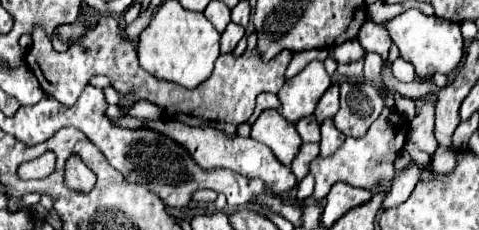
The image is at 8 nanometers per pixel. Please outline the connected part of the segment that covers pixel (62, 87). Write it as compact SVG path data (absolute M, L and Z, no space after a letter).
M103 16L95 28L89 28L85 32L85 36L77 44L73 44L73 48L69 48L67 52L61 52L61 54L53 50L47 32L43 28L35 28L33 44L25 55L25 62L35 74L41 88L45 90L45 94L53 96L55 100L59 100L65 106L73 106L77 102L79 94L83 92L83 88L89 86L89 80L93 76L103 74L111 80L113 88L119 94L129 94L131 90L135 92L133 98L123 98L119 102L121 106L129 106L135 100L151 100L151 102L159 104L167 112L167 116L171 116L175 120L183 120L185 124L191 124L191 126L199 126L199 124L207 124L207 122L221 122L223 128L219 128L219 130L223 130L227 134L235 134L237 126L243 124L253 114L257 94L261 94L261 92L277 94L279 92L279 88L285 82L285 78L283 78L285 68L289 66L291 58L293 58L291 50L279 52L267 64L261 62L257 50L253 50L253 52L245 50L239 58L235 58L233 54L223 54L217 58L211 76L197 88L187 90L179 84L171 84L169 80L155 80L155 76L151 78L149 72L143 72L143 68L139 66L137 50L135 50L133 42L121 34L115 18Z

